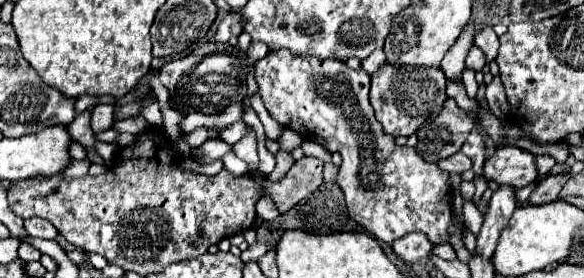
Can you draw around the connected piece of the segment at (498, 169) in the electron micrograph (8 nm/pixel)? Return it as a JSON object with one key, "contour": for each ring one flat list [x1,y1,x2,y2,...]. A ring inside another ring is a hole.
{"contour":[[503,146,483,164,483,178,487,182,509,184,513,188,523,188,537,178,535,154,519,150,515,146]]}

